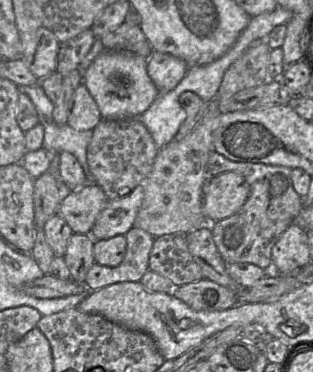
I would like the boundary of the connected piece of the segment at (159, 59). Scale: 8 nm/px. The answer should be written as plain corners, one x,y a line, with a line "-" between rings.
152,51
147,61
147,73
159,94
176,87
188,71
186,63
168,53

